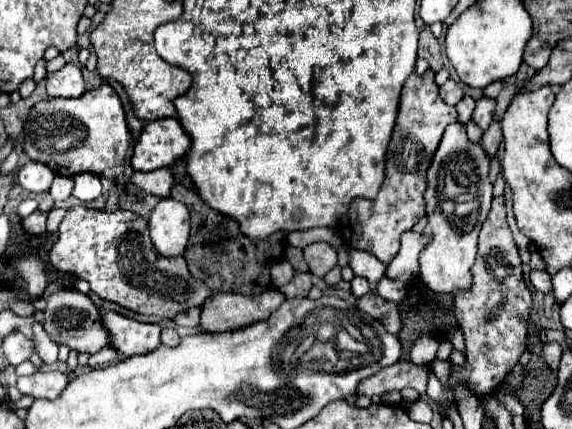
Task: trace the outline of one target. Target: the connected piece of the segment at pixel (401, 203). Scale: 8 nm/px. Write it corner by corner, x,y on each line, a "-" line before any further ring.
427,70
423,76
413,72
401,90
397,122
387,148
383,186
373,202
357,200
351,204
349,216
345,216
339,224
339,232
345,238
345,244
377,256
383,264
393,260
393,256
399,252
401,234
411,230
425,216
425,172
447,124
455,120
455,108
445,104
439,96
435,72

